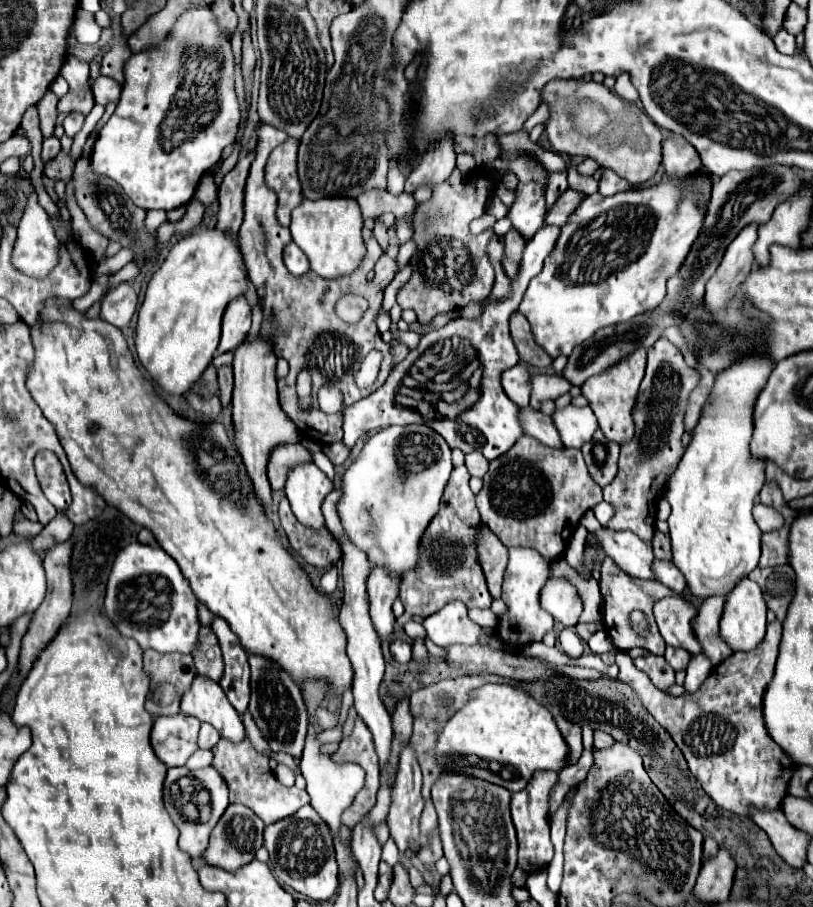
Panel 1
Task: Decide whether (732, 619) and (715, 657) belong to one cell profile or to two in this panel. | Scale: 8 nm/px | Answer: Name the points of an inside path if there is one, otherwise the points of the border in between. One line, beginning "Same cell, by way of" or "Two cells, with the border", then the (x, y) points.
Two cells, with the border (726, 596), (724, 612), (719, 622), (719, 630), (720, 637), (722, 637), (722, 639), (726, 642), (726, 645), (730, 647), (730, 649), (733, 652)

